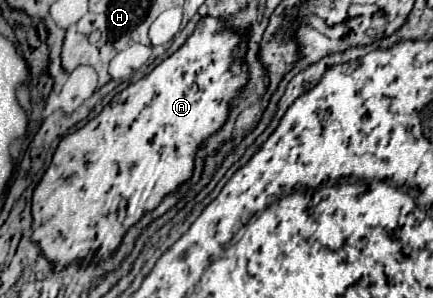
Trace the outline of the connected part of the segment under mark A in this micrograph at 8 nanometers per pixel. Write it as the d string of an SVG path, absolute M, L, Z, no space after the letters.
M205 17L185 45L159 63L147 77L129 85L83 129L61 139L49 169L33 193L33 241L43 249L43 255L57 271L77 259L93 253L109 255L119 243L127 227L141 219L145 211L155 209L161 199L175 191L193 175L193 155L201 141L219 131L229 115L229 103L237 97L247 81L245 75L233 75L233 49L245 39L227 29L221 19Z

